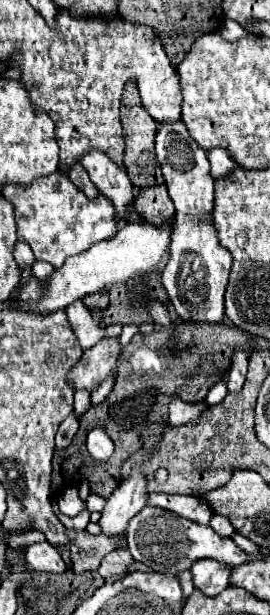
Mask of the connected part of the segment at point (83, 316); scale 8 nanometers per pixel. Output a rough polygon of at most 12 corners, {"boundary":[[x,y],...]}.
{"boundary":[[82,301],[66,309],[72,331],[90,349],[104,337],[120,337],[120,325],[106,329]]}

